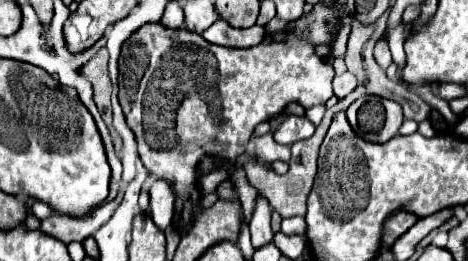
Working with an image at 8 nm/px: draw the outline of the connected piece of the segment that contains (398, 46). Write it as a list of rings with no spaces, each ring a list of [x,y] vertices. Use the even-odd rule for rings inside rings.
[[[403,22],[394,28],[388,29],[384,38],[388,40],[393,62],[397,65],[398,70],[406,66],[406,54],[404,52],[405,26]]]

